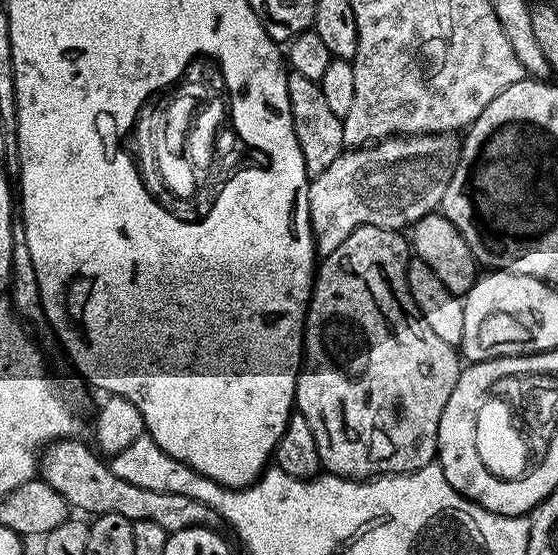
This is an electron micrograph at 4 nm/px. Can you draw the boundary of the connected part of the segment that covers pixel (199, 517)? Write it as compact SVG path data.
M61 437L59 441L51 441L44 446L38 462L39 480L50 483L50 487L54 487L54 491L58 491L58 495L62 495L73 510L81 509L76 511L91 515L117 513L131 522L158 523L158 527L170 535L183 529L208 527L217 520L214 510L206 507L206 503L198 503L198 499L190 499L190 495L146 491L146 487L137 487L134 483L126 483L126 479L118 479L111 464L94 451L91 444L88 446L80 440L76 437Z

